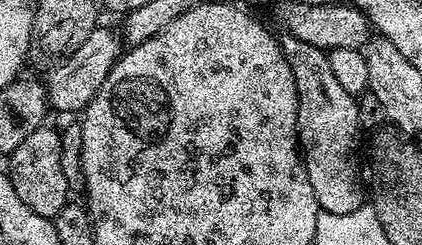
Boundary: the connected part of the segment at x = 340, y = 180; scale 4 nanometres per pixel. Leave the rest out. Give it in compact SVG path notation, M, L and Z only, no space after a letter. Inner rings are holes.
M288 34L282 35L280 41L297 87L297 143L311 190L315 190L317 204L323 212L351 214L362 208L367 200L366 185L365 188L361 185L362 165L360 168L355 161L349 160L357 148L357 134L362 131L358 97L347 94L335 79L325 49L307 46L307 42L299 42L299 38Z

